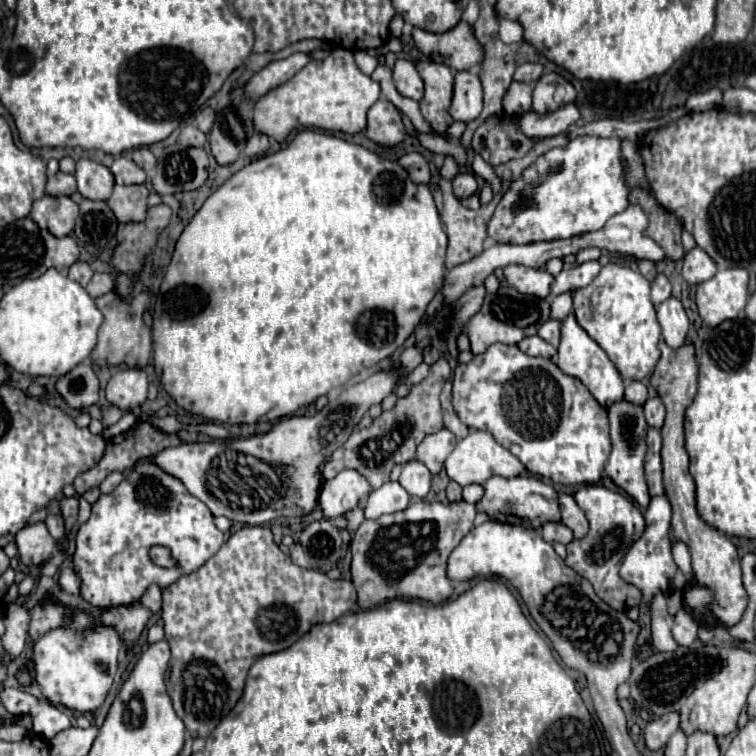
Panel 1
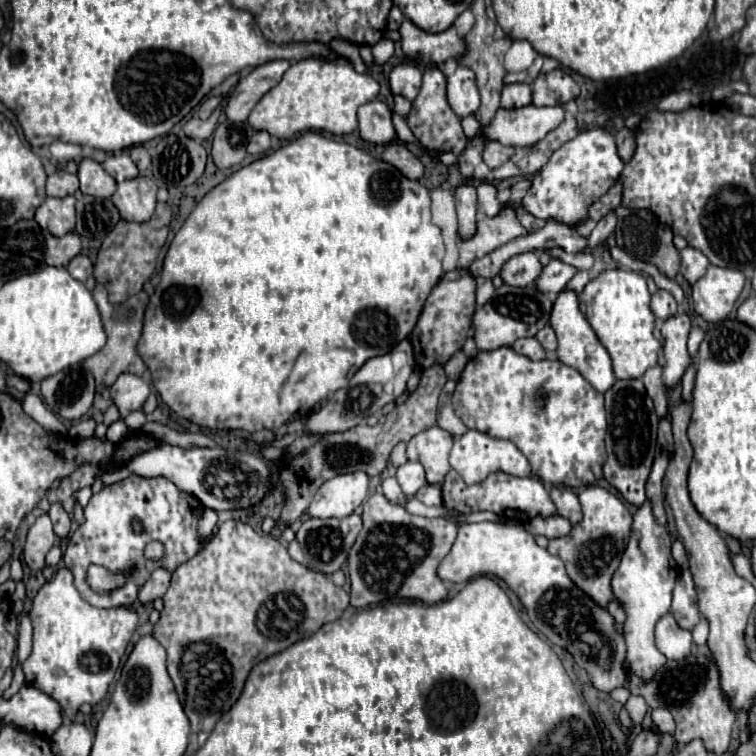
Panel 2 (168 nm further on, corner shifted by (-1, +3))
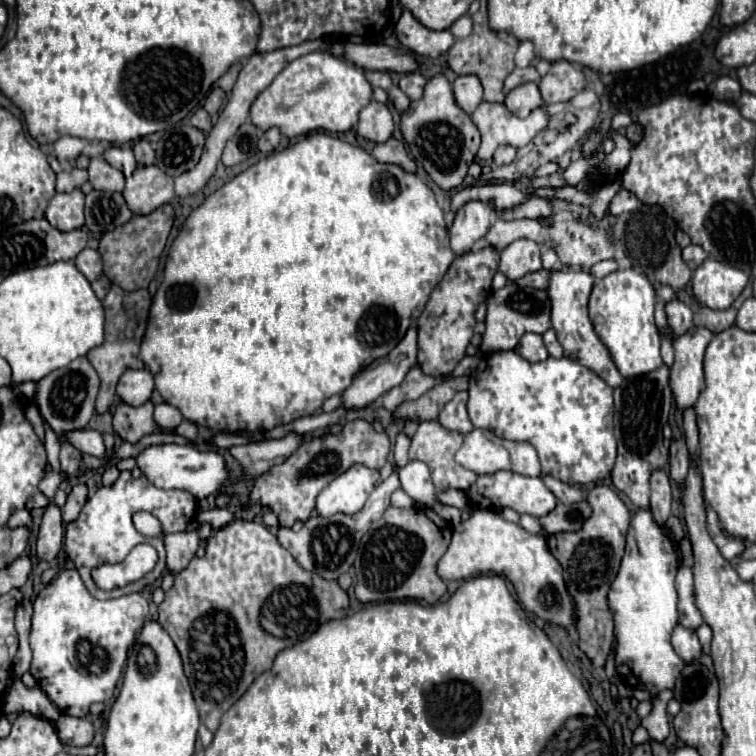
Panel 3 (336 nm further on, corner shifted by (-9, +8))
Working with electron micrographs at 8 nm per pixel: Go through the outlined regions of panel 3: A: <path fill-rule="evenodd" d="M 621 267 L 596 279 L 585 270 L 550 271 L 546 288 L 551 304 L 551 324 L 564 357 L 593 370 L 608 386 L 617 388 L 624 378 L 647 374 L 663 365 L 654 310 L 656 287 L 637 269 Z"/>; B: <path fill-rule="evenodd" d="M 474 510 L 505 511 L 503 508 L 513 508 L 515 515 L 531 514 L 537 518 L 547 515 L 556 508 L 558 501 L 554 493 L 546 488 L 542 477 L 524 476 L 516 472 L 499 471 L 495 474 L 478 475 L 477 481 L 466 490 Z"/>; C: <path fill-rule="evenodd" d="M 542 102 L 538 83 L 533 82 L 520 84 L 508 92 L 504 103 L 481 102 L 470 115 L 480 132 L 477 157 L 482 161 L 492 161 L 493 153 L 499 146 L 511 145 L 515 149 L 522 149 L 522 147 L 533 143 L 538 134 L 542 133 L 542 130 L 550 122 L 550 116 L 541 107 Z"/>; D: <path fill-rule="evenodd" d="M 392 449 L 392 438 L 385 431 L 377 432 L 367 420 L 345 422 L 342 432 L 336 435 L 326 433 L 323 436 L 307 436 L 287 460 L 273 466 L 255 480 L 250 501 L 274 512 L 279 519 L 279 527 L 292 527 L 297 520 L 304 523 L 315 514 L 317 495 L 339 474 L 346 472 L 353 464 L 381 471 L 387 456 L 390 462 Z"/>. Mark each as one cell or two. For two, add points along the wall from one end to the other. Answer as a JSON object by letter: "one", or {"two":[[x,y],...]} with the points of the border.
{"A":{"two":[[596,279],[587,301],[588,318],[616,369],[624,377]]},"B":"one","C":{"two":[[504,103],[513,113],[520,117],[525,117],[533,109],[540,107]]},"D":"one"}

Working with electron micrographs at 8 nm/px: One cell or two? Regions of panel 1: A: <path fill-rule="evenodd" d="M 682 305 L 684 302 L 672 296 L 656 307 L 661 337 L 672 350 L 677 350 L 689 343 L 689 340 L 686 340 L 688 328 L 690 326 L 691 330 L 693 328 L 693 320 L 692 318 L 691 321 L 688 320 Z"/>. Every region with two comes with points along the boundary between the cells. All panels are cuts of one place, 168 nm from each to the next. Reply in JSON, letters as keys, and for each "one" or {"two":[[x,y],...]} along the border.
{"A":"one"}

